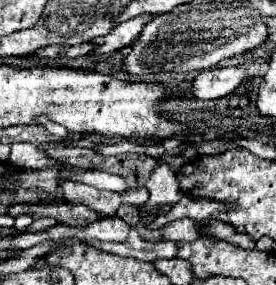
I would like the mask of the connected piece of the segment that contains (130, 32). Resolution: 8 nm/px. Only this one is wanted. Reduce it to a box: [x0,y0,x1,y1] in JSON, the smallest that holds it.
[93,16,155,54]

